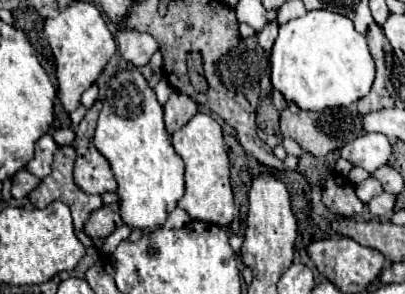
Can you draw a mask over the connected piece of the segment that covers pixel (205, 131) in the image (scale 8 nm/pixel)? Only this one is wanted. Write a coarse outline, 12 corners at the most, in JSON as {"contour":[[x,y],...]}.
{"contour":[[195,114],[173,136],[185,162],[179,206],[201,222],[235,218],[221,126]]}

